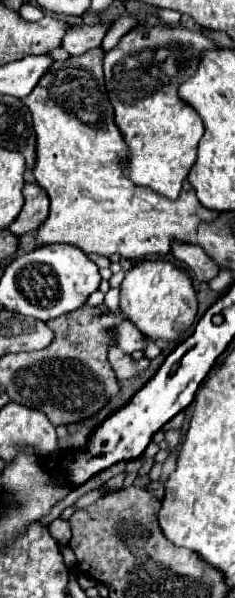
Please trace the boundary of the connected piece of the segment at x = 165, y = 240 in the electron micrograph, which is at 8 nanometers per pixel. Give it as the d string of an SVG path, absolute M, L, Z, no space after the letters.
M93 48L93 50L87 50L83 52L81 56L71 56L67 58L65 62L53 62L49 66L49 70L41 76L39 84L33 88L33 92L29 96L25 96L21 100L29 112L31 112L31 118L33 118L33 128L35 128L35 134L37 134L37 160L35 160L35 166L31 170L31 176L35 178L35 182L47 192L49 200L51 200L51 210L49 210L49 216L47 220L35 230L35 242L37 246L45 246L45 244L55 244L55 242L61 242L61 244L75 244L79 246L85 254L91 254L91 252L99 252L103 256L111 256L111 254L121 254L123 258L127 260L141 260L149 254L167 254L169 248L171 248L171 240L177 238L179 242L197 242L197 226L199 222L211 222L215 220L217 212L205 208L197 196L195 196L195 190L189 190L189 192L181 192L177 200L167 200L165 196L159 196L157 192L151 192L149 188L141 188L141 186L135 186L131 180L127 180L127 176L123 176L121 168L117 166L117 160L119 158L125 158L127 156L127 148L123 144L123 138L121 138L121 132L119 128L115 126L113 122L113 108L111 108L111 102L107 98L107 90L105 90L105 82L103 82L103 50L101 48Z

